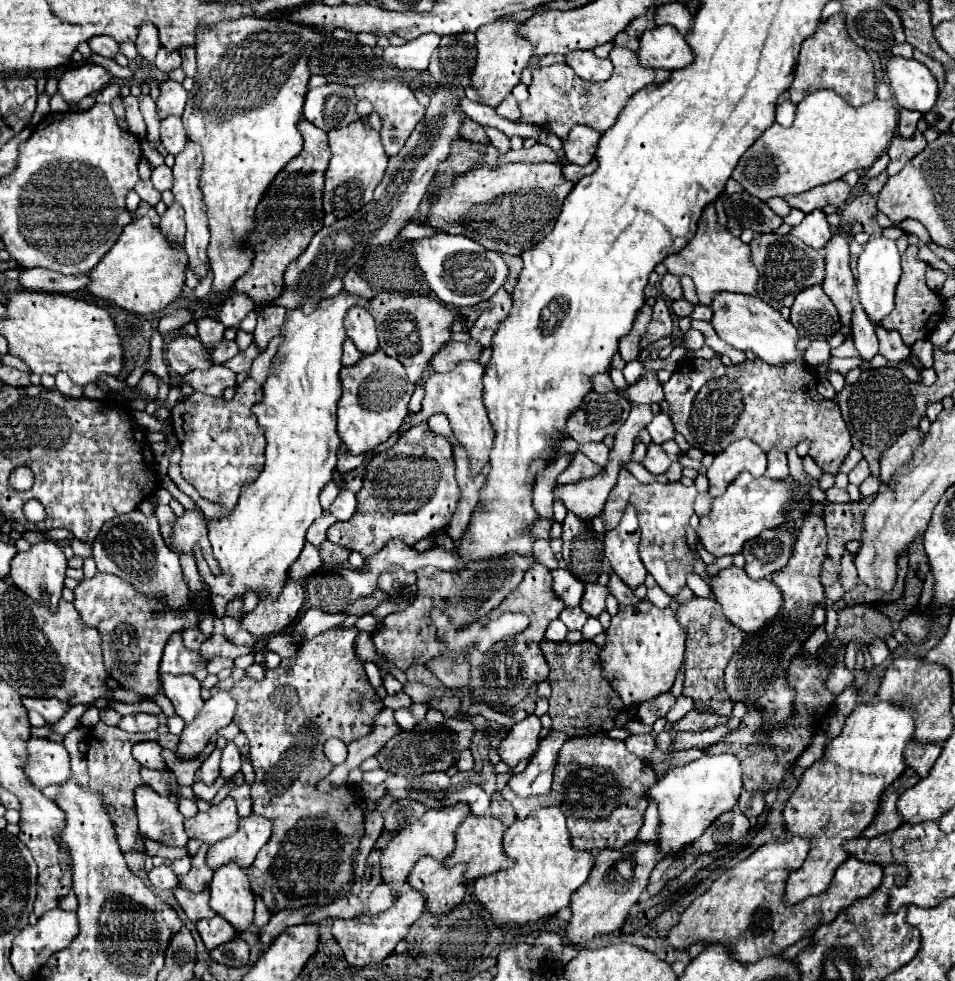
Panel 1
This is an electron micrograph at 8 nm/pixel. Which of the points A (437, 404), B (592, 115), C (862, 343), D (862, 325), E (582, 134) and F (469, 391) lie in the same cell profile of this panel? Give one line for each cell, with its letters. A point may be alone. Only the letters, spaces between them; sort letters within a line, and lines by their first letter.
A F
B
C D
E

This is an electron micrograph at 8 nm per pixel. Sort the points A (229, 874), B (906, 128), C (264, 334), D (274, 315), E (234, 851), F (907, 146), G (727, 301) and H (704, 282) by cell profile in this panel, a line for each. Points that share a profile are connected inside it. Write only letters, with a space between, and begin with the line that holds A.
A
B
C D
E
F
G
H

